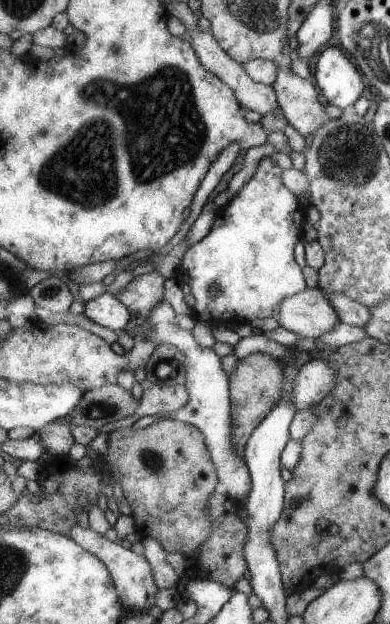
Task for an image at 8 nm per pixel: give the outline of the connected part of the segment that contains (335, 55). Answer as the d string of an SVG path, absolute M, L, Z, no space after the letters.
M325 47L319 53L313 79L327 103L342 110L347 109L347 105L351 105L363 91L361 75L337 47Z

